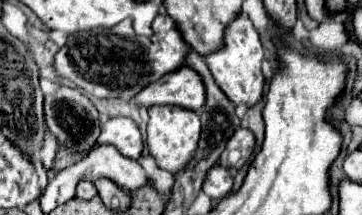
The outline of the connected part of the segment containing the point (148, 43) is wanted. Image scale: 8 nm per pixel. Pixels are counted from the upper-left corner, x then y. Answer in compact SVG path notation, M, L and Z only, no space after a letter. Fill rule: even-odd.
M157 16L153 20L153 36L135 36L131 30L95 28L91 32L77 32L67 38L67 44L55 54L53 70L69 78L79 90L97 98L133 98L147 84L159 80L163 74L177 70L189 48L177 30L175 20ZM119 76L119 84L117 84Z

